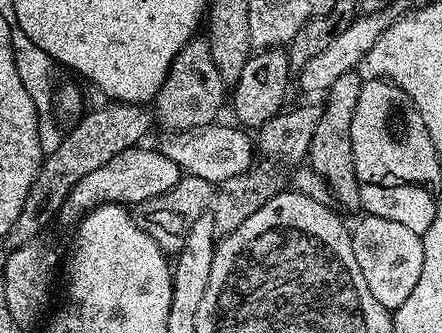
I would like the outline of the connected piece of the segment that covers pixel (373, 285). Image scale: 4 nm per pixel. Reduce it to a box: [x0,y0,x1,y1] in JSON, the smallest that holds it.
[352,215,424,311]

